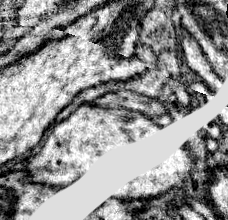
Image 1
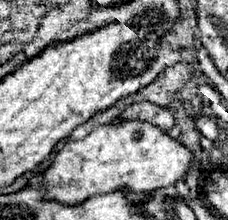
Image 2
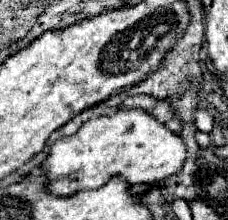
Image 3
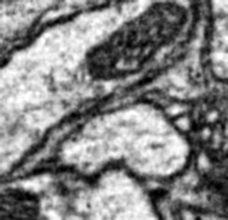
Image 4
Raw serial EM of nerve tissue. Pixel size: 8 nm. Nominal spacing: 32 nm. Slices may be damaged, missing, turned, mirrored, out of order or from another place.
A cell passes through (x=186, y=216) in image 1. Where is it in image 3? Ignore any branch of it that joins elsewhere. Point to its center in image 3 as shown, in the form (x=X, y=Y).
(x=183, y=214)

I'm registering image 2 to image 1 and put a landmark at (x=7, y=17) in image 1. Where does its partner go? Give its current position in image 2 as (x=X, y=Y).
(x=25, y=30)

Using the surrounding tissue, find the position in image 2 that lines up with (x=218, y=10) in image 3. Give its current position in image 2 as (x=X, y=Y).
(x=211, y=3)

